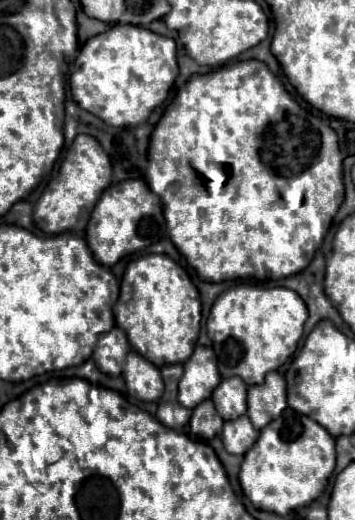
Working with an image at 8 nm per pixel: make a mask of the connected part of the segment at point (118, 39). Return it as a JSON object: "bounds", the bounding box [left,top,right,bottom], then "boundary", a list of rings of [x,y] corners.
{"bounds":[70,25,178,127],"boundary":[[[112,25],[108,31],[88,39],[84,43],[74,61],[74,71],[70,75],[70,91],[74,101],[100,117],[104,123],[112,127],[132,127],[144,123],[150,113],[164,103],[169,91],[174,85],[178,75],[178,63],[176,63],[176,45],[174,39],[156,35],[144,27],[136,25]]]}

